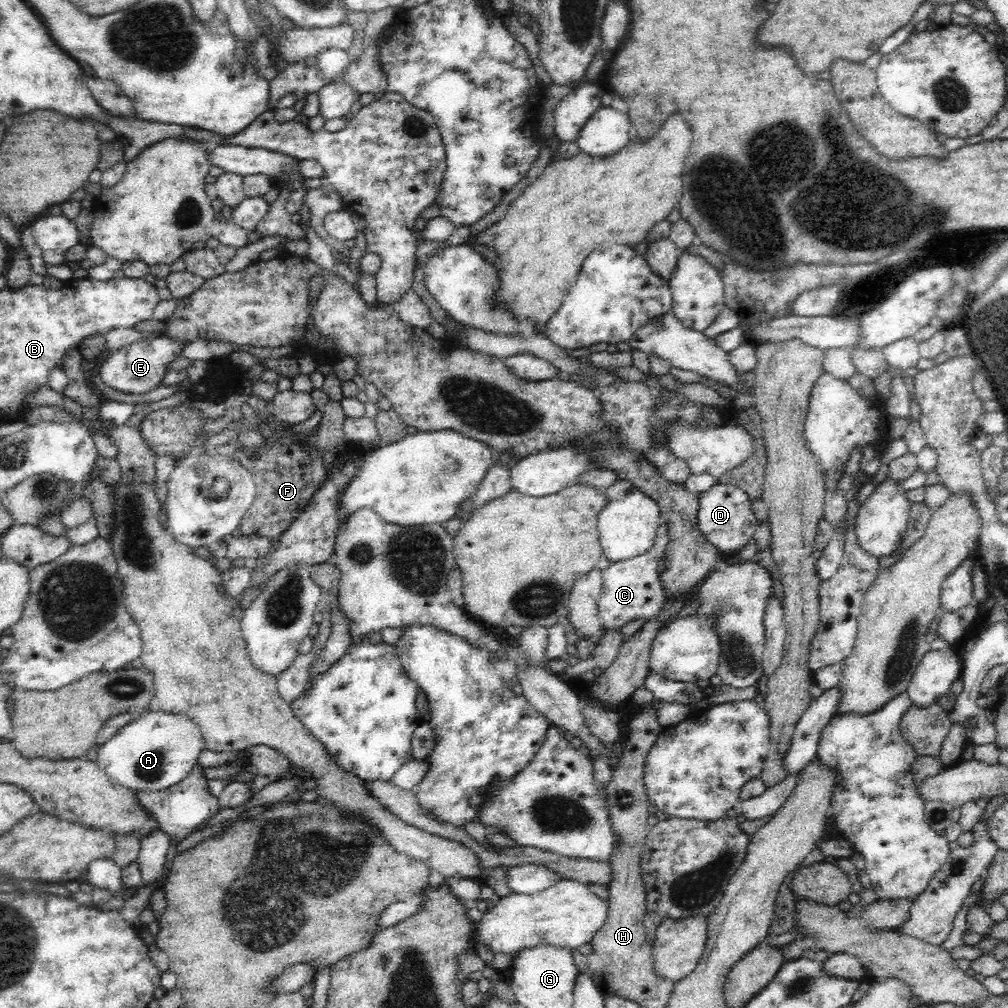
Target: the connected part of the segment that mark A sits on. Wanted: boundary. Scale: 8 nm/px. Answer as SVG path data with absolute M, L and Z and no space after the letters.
M156 706L120 727L108 742L99 745L96 762L112 782L126 789L166 790L192 772L202 750L206 750L206 743L198 723L184 714L167 714Z

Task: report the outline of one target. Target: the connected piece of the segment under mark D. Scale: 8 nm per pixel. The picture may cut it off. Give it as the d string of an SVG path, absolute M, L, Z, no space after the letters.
M718 482L699 494L697 528L705 536L705 540L717 549L720 556L739 554L755 536L759 524L752 509L752 502L746 491L740 487Z

